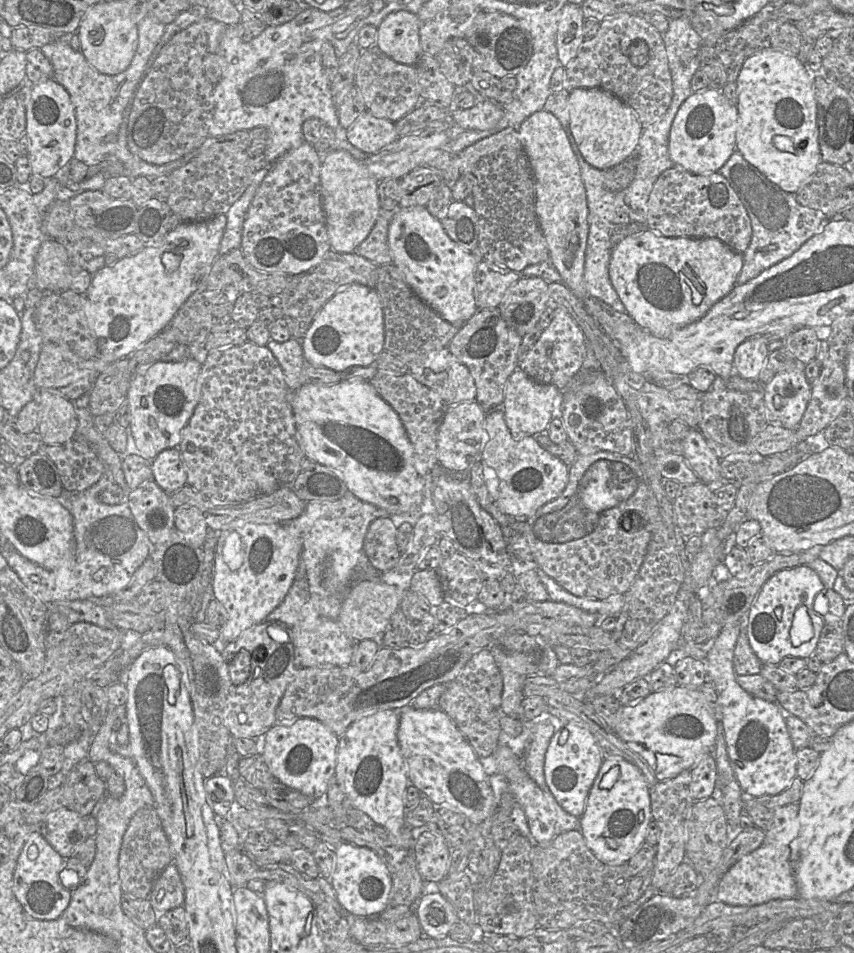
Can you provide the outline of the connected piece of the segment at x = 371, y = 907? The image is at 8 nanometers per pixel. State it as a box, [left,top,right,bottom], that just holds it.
[330,842,392,917]

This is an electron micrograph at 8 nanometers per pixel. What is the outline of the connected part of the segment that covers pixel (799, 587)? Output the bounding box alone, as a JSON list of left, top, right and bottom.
[746,565,825,665]

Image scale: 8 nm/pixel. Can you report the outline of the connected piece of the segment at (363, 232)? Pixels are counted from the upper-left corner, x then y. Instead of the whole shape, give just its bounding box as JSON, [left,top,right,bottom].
[320,150,380,253]

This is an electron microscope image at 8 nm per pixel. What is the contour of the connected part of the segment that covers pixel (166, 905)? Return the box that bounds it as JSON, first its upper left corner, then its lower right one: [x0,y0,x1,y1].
[149,863,185,914]

